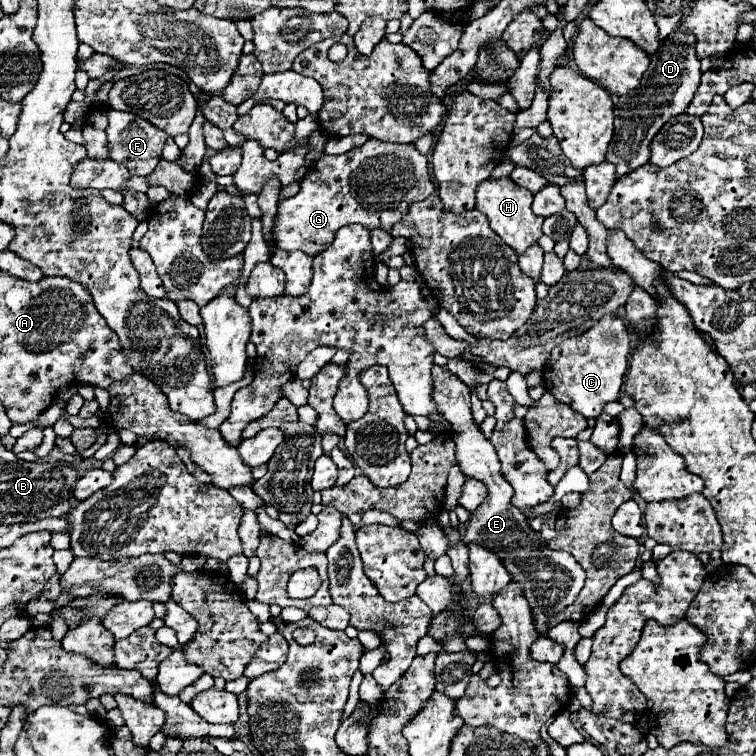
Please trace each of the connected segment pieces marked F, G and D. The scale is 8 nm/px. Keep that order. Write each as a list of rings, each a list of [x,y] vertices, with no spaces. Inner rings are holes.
[[[108,110],[108,152],[110,152],[110,160],[124,164],[132,176],[148,176],[156,164],[160,162],[162,156],[162,148],[166,142],[166,132],[160,132],[158,128],[152,128],[152,124],[148,124],[146,120],[132,116],[130,112],[118,112],[118,110]]]
[[[372,138],[342,156],[324,154],[300,182],[300,192],[278,204],[274,236],[282,250],[302,250],[308,256],[316,256],[332,244],[334,234],[342,226],[356,222],[368,230],[388,230],[408,212],[410,204],[428,198],[434,190],[428,160],[414,144],[392,144]]]
[[[674,30],[672,36],[662,42],[660,50],[650,56],[650,66],[640,84],[626,96],[620,96],[614,104],[614,136],[606,162],[616,166],[616,178],[640,168],[650,160],[652,138],[672,116],[686,112],[700,84],[700,76],[700,60],[696,58],[696,50],[692,50],[692,36],[684,36],[684,32]]]

